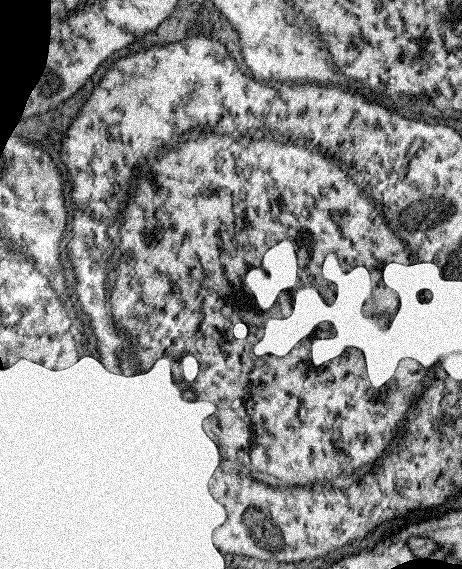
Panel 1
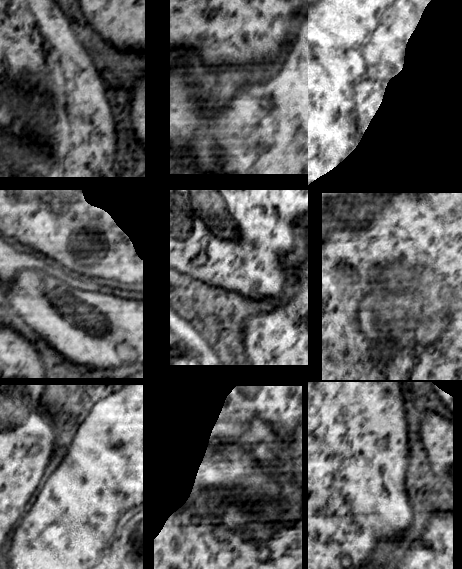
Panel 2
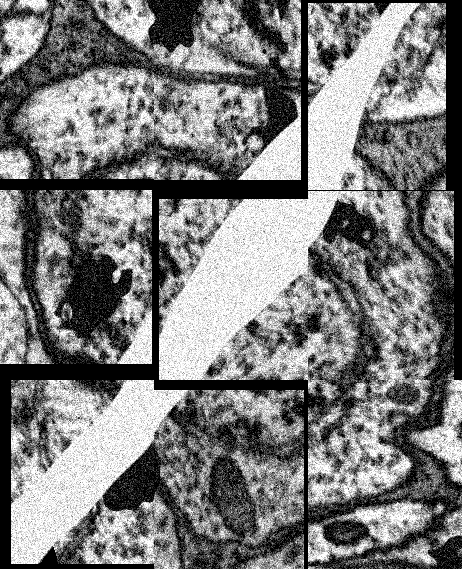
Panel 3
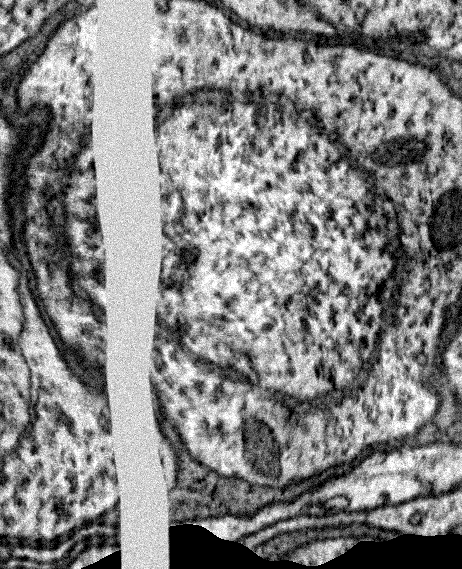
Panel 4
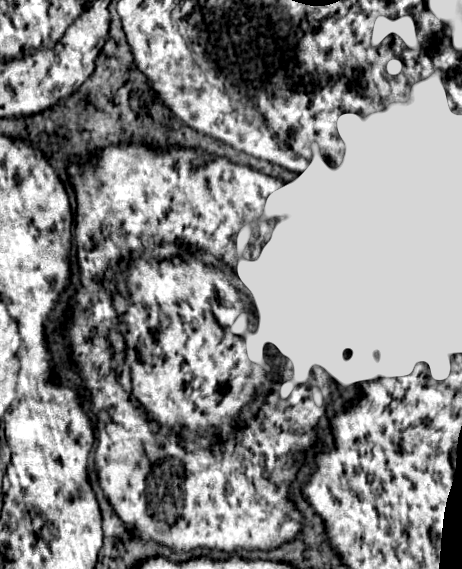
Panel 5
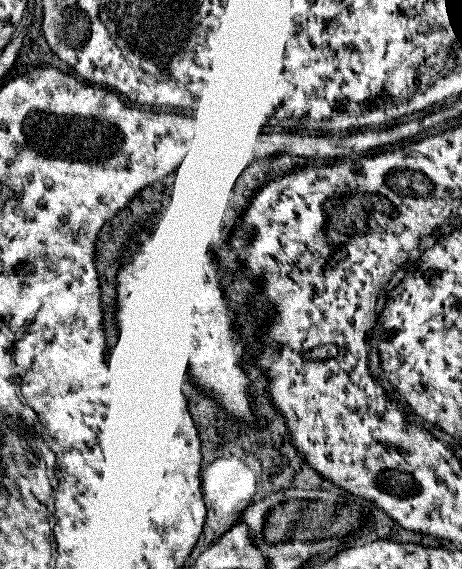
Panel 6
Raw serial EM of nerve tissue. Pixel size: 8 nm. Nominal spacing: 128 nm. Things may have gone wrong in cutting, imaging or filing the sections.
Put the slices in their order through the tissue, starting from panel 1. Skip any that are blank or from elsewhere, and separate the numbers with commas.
1, 4, 3, 5, 2, 6

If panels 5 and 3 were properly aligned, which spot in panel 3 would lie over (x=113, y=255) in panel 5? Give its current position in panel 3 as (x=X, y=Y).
(x=89, y=194)

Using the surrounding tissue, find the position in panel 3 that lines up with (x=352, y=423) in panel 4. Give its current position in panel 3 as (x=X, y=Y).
(x=346, y=481)

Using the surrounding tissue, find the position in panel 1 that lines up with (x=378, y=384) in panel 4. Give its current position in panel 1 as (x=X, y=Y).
(x=382, y=449)

